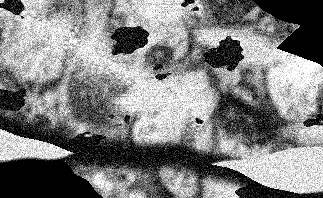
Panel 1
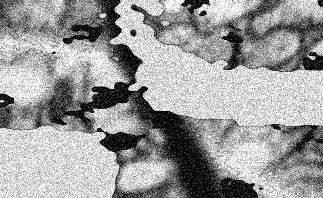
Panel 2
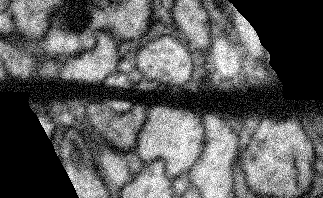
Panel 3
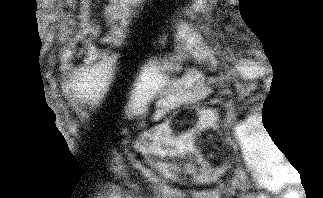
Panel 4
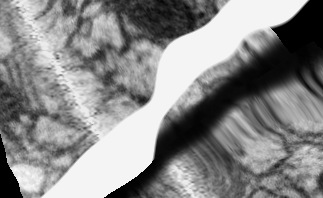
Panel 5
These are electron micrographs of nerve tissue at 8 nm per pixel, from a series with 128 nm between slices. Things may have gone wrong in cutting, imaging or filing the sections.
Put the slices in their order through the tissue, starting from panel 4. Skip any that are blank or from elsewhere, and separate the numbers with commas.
4, 1, 2, 3, 5

